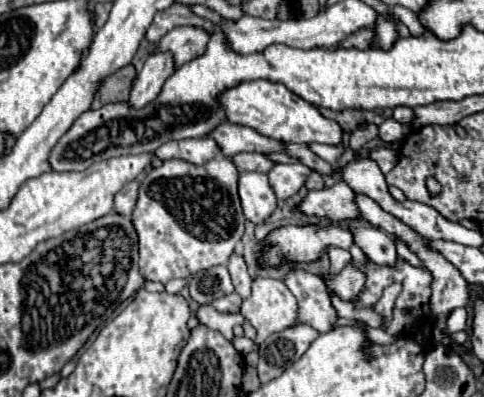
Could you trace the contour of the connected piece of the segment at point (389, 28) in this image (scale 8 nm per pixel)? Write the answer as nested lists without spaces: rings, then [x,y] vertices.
[[[377,16],[377,20],[381,22],[381,26],[377,26],[377,42],[371,42],[371,44],[373,46],[381,46],[381,48],[393,46],[393,42],[397,40],[395,24],[389,18],[385,18],[385,16]]]

